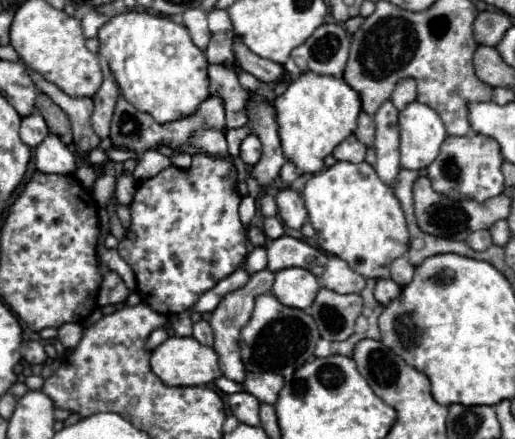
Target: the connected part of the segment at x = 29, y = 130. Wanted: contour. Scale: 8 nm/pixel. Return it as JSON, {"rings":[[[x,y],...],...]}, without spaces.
{"rings":[[[32,113],[30,117],[24,117],[22,119],[22,127],[20,127],[20,139],[30,147],[38,147],[46,137],[48,137],[48,125],[46,121],[38,115],[38,113]]]}

